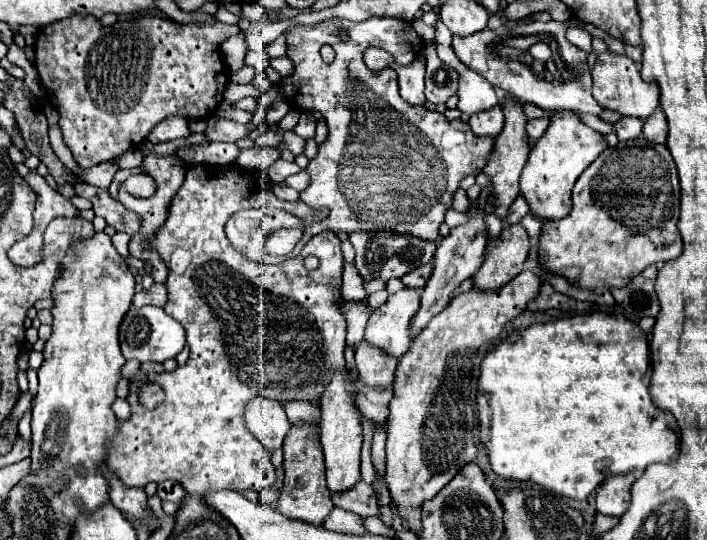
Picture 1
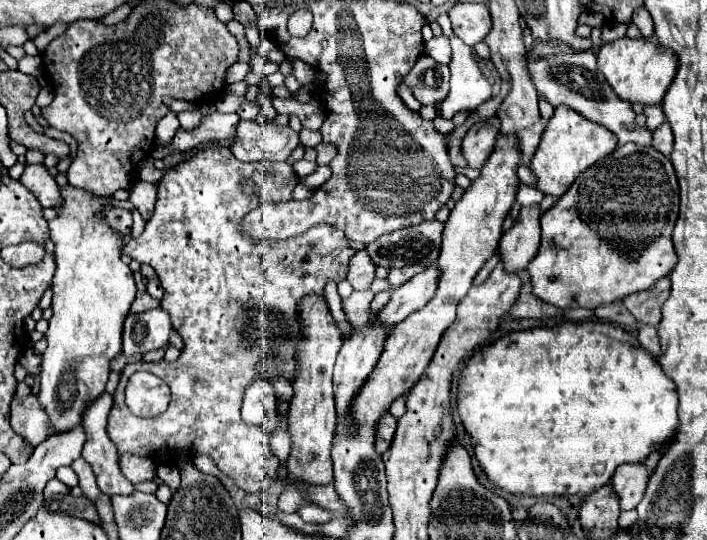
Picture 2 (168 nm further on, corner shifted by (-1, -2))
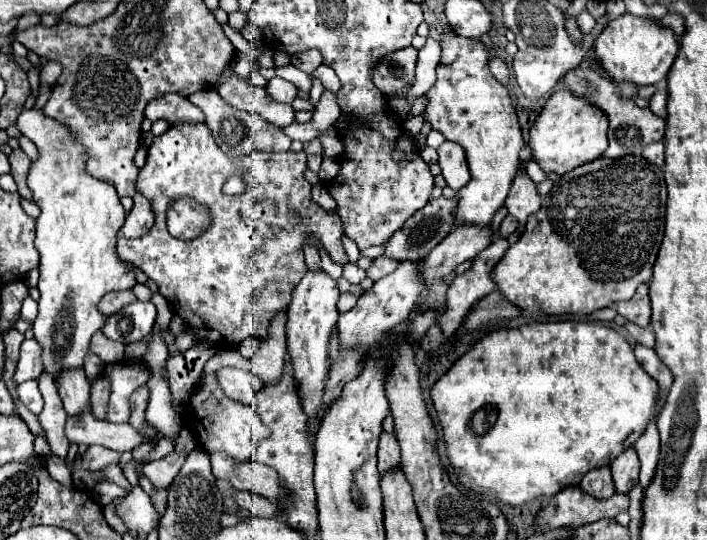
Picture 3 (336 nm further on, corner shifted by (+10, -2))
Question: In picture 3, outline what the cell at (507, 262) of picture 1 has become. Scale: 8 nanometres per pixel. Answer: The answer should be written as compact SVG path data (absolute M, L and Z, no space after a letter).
M519 169L519 173L515 175L513 185L509 189L509 195L505 199L505 207L519 221L517 233L521 233L525 229L527 217L531 213L539 211L539 207L541 207L541 195L537 191L537 185L529 179L529 175L527 175L525 169Z

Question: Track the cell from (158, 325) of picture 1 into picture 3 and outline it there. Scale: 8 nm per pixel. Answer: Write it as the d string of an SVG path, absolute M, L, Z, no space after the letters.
M133 301L125 305L121 311L109 315L103 325L103 333L113 341L133 343L147 337L153 331L155 323L155 305Z

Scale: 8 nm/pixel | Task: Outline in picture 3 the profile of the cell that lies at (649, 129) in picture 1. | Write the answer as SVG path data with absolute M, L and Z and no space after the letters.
M659 141L659 143L651 143L651 145L647 145L645 149L643 149L643 157L649 161L649 163L653 163L653 165L657 165L657 167L663 167L663 155L665 155L665 147L663 147L663 143Z

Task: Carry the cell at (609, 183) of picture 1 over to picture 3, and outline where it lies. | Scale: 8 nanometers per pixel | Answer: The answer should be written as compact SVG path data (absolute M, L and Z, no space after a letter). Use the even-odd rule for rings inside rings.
M627 155L627 157L621 157L621 159L595 159L591 163L585 163L585 165L579 165L575 167L573 171L561 175L559 179L555 179L551 191L543 197L543 203L541 203L541 209L537 213L533 213L525 225L525 231L519 235L519 239L507 249L505 257L497 263L497 267L493 269L491 273L491 279L495 281L497 289L501 291L501 295L517 305L519 309L525 309L525 311L541 311L545 315L559 315L559 313L593 313L597 309L603 309L611 303L617 303L617 301L625 301L625 299L631 299L635 289L641 285L641 283L647 283L651 279L651 273L653 273L653 265L655 265L655 259L657 259L657 253L659 253L659 247L661 247L661 241L663 241L663 229L665 229L665 201L667 201L667 187L665 187L665 179L663 179L663 171L645 161L643 157L639 155ZM591 257L591 263L593 263L593 269L595 269L595 279L591 277L591 273L585 269L585 261Z

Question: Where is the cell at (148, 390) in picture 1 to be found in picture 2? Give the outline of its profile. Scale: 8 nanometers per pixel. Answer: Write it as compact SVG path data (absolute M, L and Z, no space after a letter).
M134 373L126 385L126 405L138 417L156 417L168 409L170 391L152 373Z

